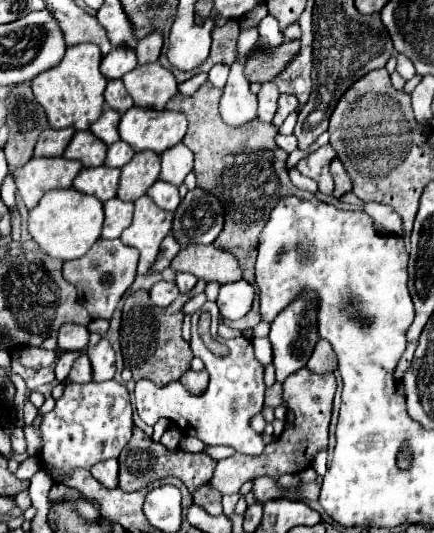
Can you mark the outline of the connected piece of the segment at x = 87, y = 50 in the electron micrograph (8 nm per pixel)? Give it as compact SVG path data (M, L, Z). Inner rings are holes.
M80 43L76 47L68 47L64 59L56 67L32 79L34 97L44 107L52 129L74 127L82 131L82 129L90 129L90 125L100 117L104 105L104 89L106 89L106 79L98 69L100 61L102 61L102 53L98 45Z

